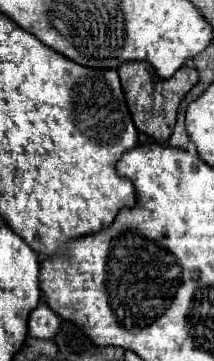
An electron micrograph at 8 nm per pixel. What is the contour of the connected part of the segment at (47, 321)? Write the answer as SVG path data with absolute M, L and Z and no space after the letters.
M38 304L32 314L30 314L30 336L32 338L42 338L42 340L50 340L56 336L60 326L60 318L46 306L46 304Z

